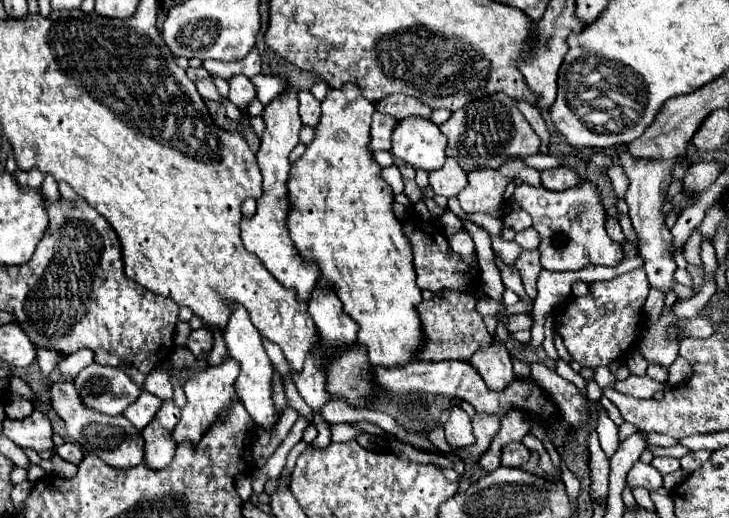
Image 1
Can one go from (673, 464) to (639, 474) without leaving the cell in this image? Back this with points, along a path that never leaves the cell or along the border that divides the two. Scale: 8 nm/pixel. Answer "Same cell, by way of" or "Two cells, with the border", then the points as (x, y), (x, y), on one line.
Two cells, with the border (651, 464), (663, 476)

